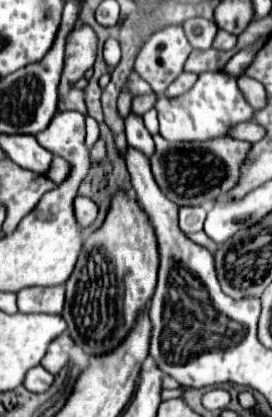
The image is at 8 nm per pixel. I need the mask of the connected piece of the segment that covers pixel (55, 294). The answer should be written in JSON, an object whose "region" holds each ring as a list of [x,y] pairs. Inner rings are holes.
{"region":[[[64,286],[50,288],[24,288],[18,292],[18,310],[20,312],[44,312],[60,314],[64,306]]]}

